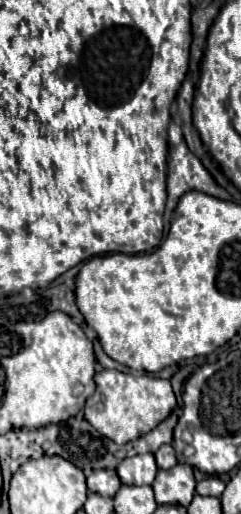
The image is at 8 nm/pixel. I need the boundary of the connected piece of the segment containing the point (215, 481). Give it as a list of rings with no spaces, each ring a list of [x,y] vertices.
[[[209,476],[197,482],[197,494],[201,496],[221,496],[223,490],[225,490],[225,484],[217,476]]]

